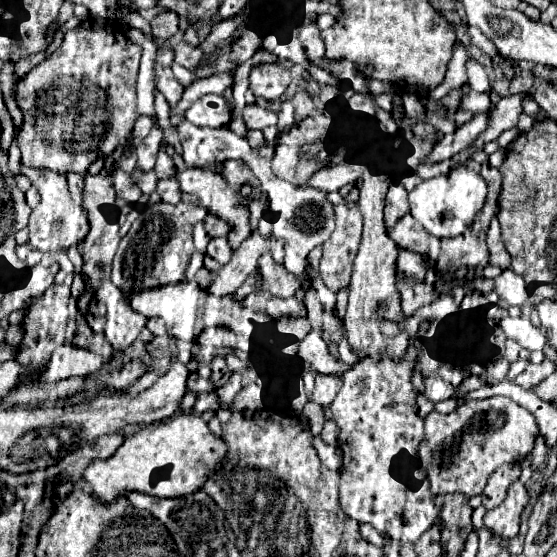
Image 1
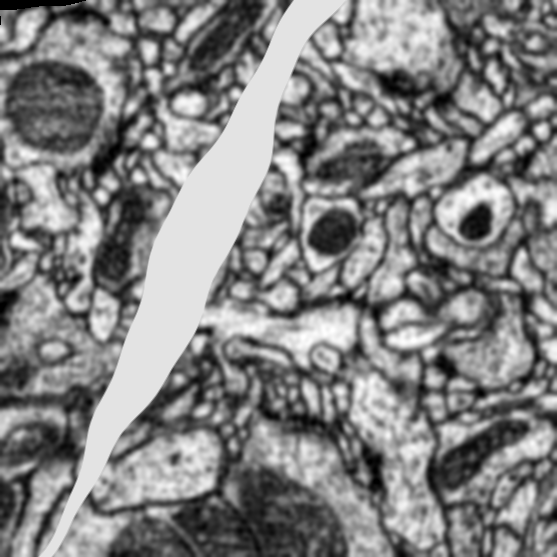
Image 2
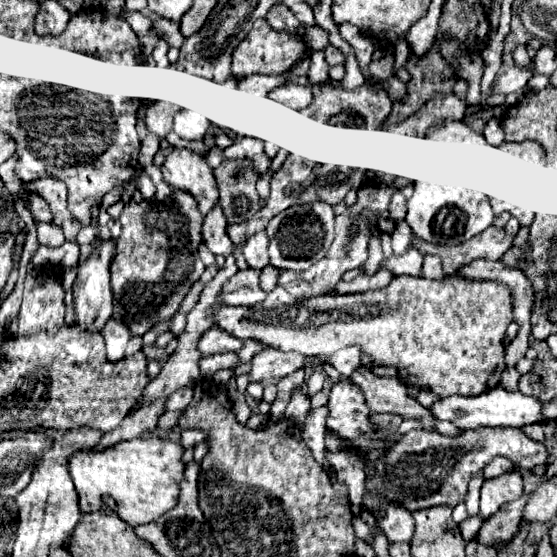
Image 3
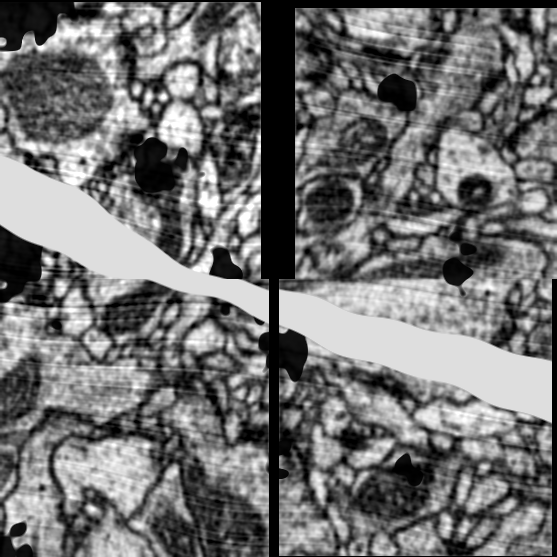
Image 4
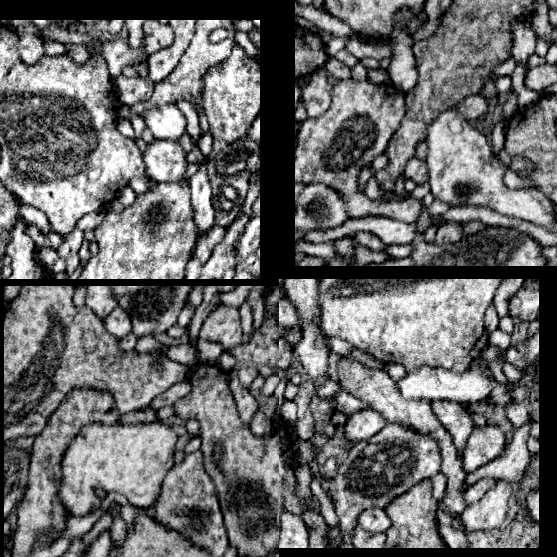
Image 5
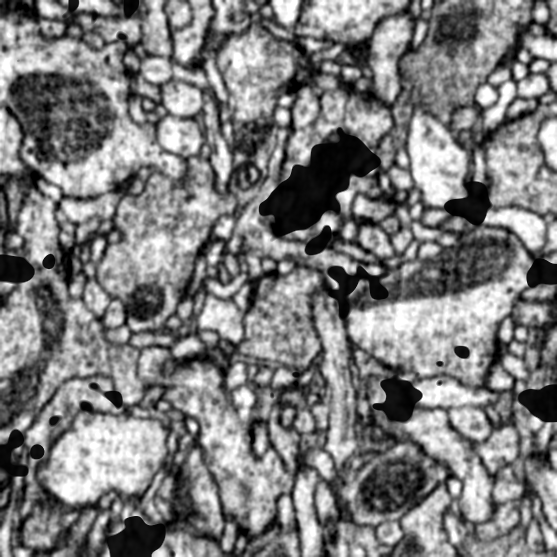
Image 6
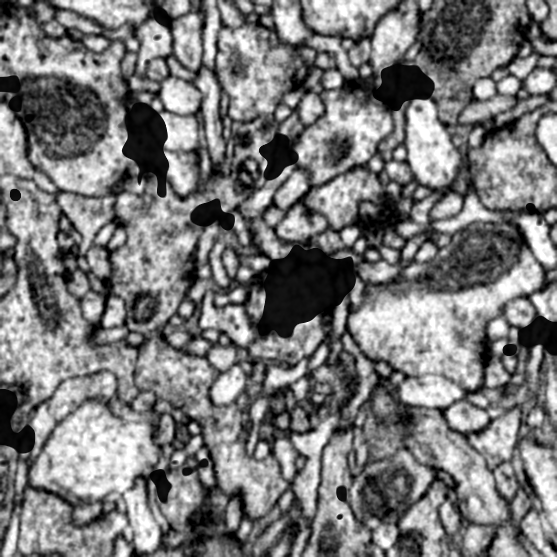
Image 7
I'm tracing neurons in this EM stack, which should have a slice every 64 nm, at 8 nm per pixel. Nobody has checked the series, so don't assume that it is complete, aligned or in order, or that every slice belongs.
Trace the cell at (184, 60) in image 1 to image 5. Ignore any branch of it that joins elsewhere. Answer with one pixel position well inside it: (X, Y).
(118, 55)

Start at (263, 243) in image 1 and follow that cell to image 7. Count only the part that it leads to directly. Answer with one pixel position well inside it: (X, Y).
(293, 191)

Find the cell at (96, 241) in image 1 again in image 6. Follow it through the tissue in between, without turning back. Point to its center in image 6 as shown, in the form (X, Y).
(94, 297)

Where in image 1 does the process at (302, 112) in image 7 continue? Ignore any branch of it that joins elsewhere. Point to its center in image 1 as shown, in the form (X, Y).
(254, 118)

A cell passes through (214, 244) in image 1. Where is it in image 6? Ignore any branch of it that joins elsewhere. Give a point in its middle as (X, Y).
(221, 155)

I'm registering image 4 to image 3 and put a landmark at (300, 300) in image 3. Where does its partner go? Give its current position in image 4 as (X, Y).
(328, 269)

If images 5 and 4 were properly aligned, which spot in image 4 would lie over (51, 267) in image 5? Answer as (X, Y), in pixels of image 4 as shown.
(47, 282)

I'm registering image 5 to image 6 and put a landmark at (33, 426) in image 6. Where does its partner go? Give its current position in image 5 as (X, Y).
(36, 433)

